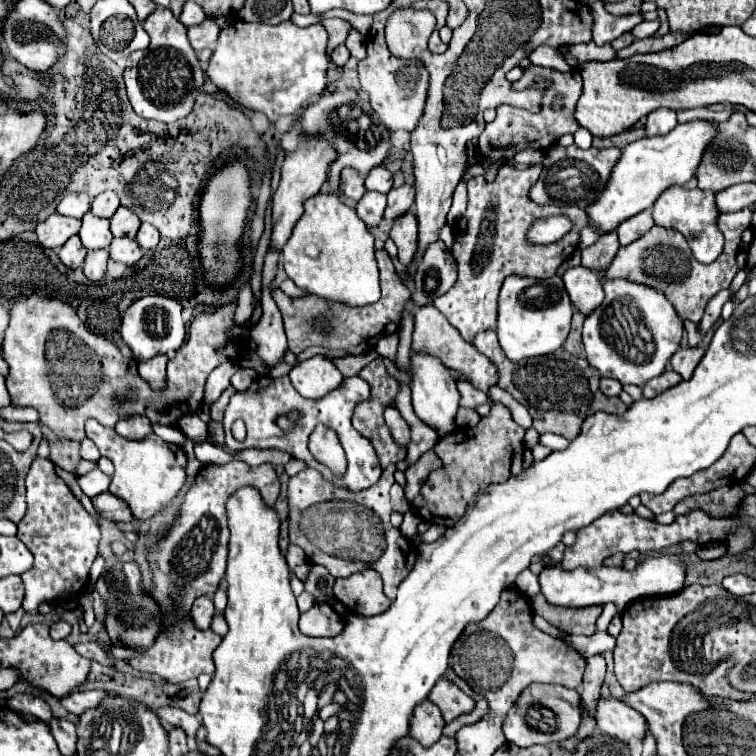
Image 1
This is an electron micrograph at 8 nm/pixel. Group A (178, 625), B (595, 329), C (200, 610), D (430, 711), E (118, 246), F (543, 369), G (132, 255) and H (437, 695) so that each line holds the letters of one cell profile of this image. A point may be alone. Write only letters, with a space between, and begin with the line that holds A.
A
B
C
D
E G
F
H

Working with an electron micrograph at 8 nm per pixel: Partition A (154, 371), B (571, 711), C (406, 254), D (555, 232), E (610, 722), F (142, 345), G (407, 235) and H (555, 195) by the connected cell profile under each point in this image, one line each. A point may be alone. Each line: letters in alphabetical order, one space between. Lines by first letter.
A
B
C G
D
E
F
H

